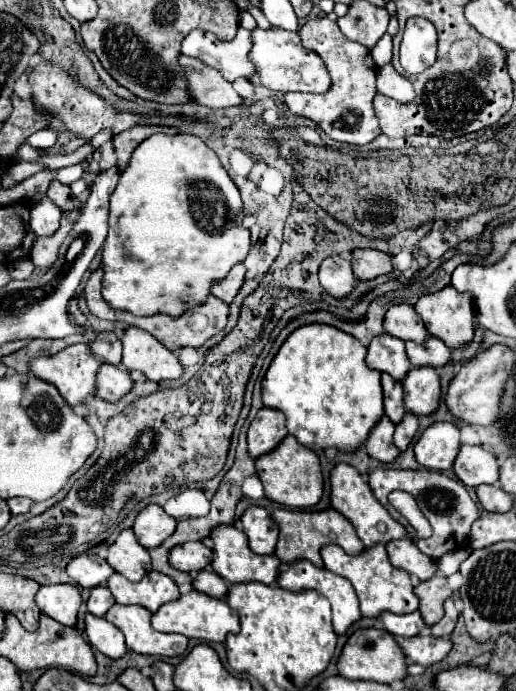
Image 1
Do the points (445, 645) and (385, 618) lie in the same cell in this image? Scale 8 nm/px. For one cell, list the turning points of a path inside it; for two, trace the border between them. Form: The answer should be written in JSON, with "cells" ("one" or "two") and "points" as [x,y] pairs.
{"cells":"two","points":[[396,636],[403,636],[408,638],[416,637],[417,635],[420,635],[422,632],[426,632],[428,630]]}

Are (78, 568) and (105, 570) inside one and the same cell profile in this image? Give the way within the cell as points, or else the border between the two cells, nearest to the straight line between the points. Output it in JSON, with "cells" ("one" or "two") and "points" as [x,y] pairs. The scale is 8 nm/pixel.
{"cells":"one","points":[[92,570]]}

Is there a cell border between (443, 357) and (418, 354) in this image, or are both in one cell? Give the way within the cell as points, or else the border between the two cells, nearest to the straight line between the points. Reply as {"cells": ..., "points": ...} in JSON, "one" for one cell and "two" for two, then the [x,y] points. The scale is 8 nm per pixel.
{"cells":"one","points":[[431,358]]}

